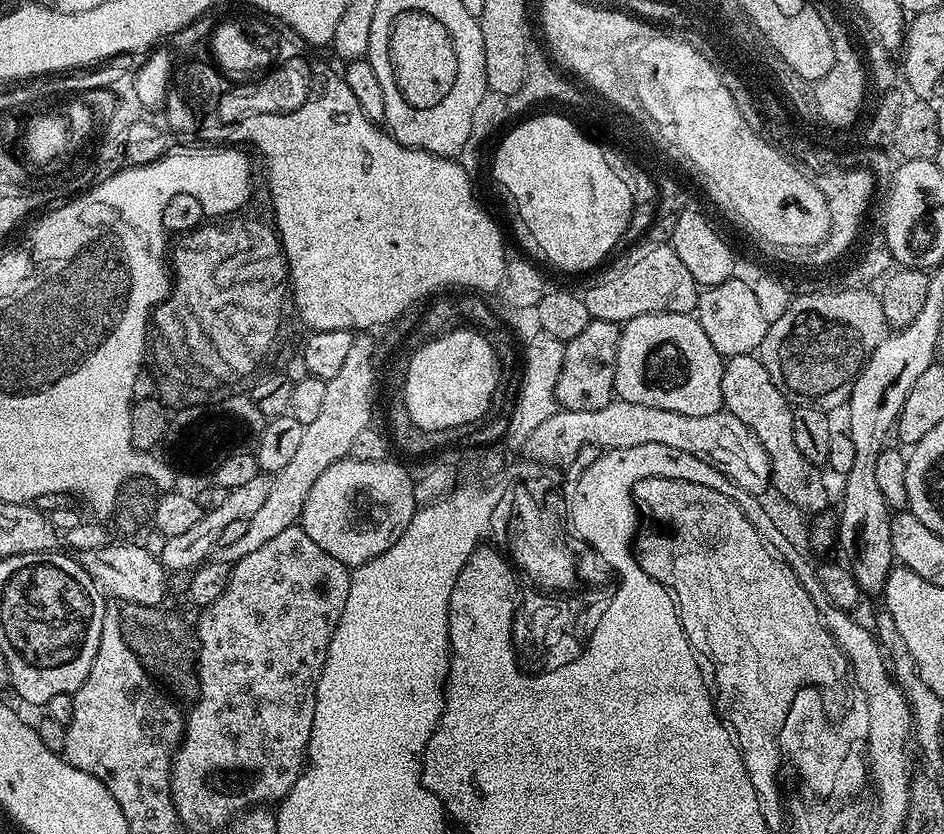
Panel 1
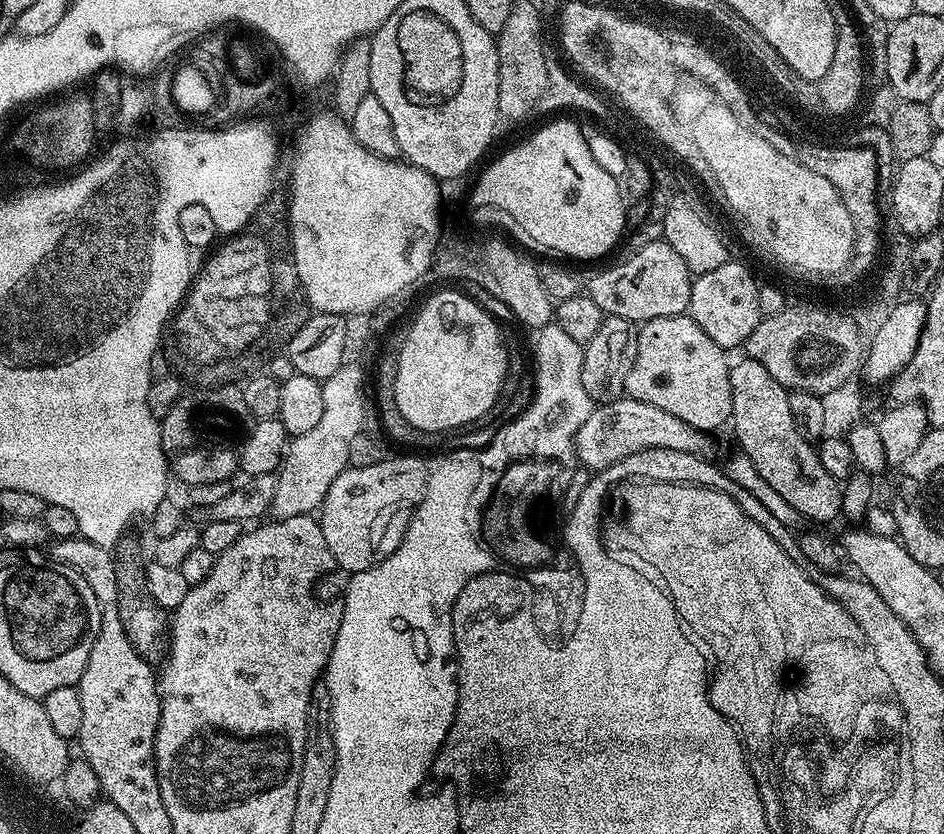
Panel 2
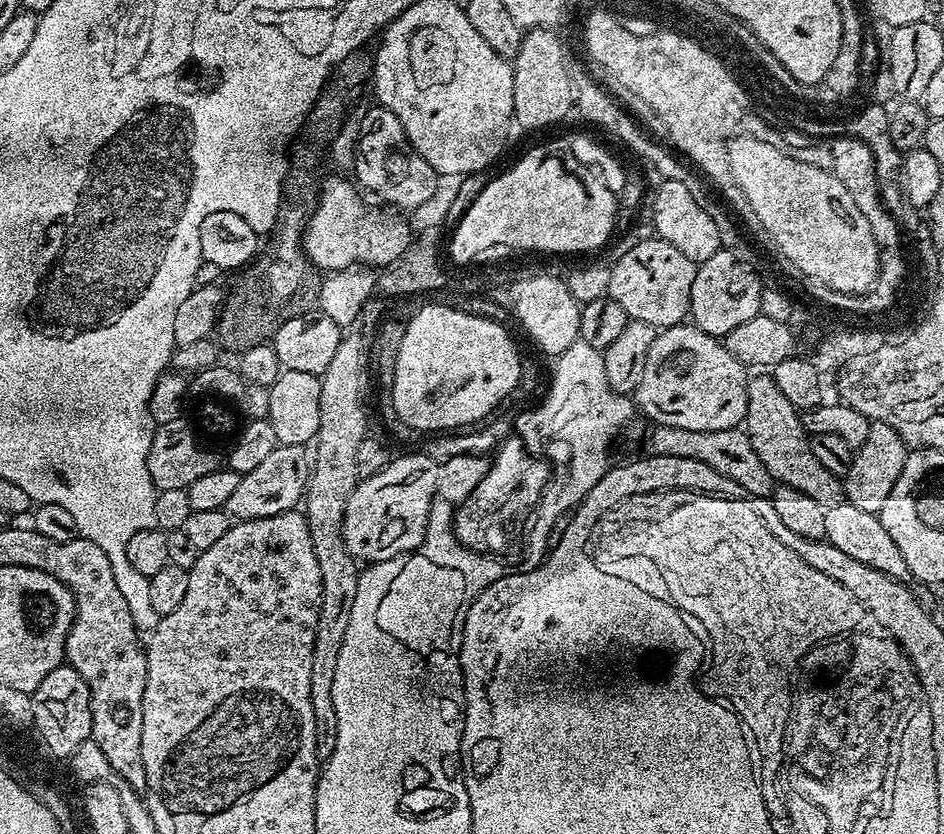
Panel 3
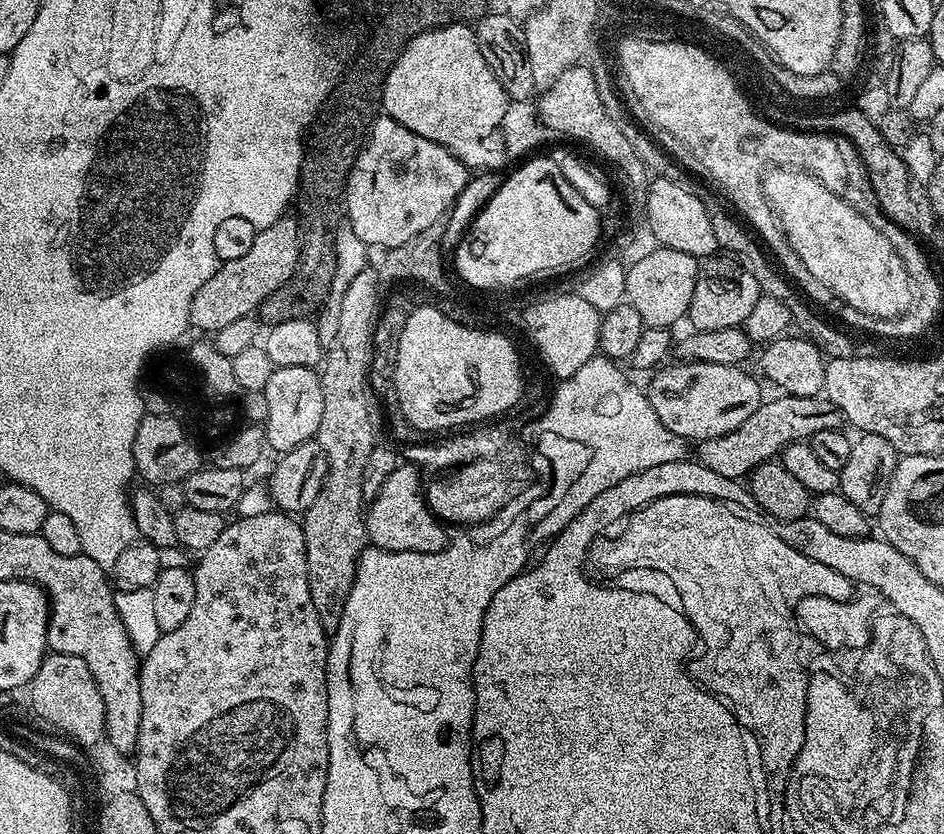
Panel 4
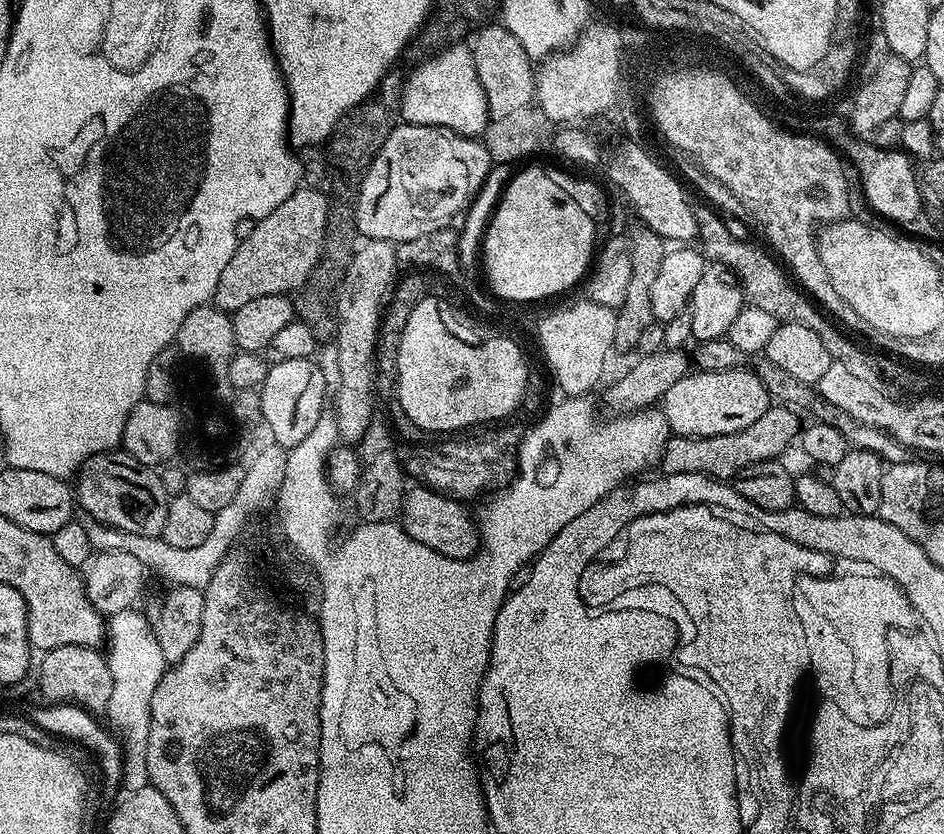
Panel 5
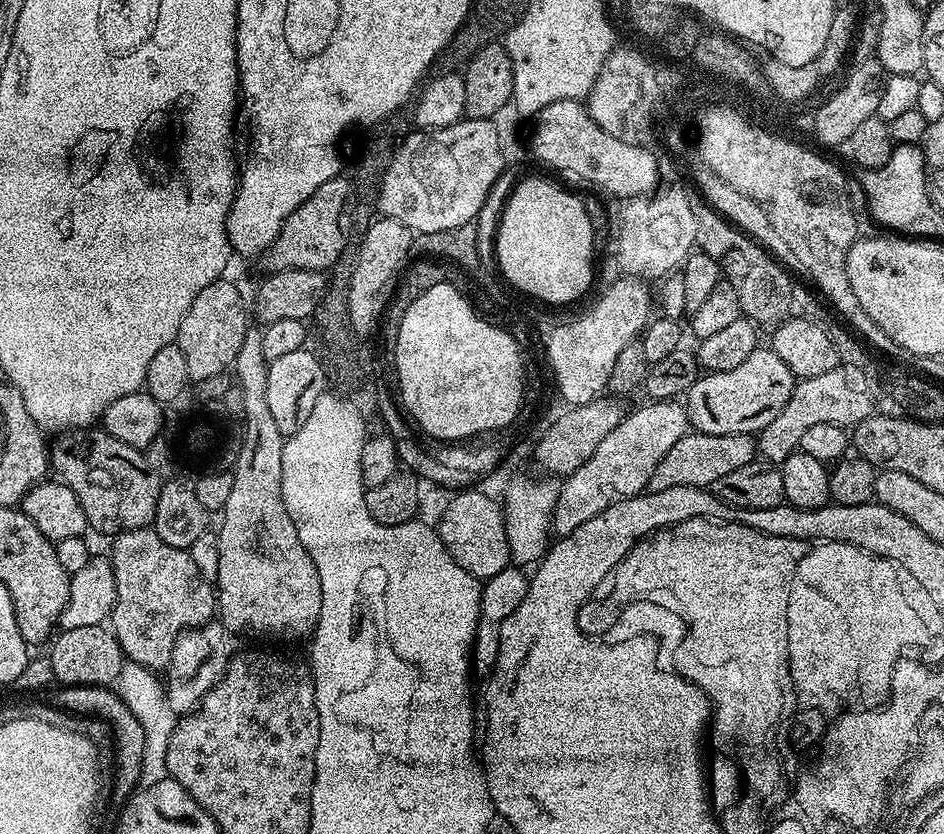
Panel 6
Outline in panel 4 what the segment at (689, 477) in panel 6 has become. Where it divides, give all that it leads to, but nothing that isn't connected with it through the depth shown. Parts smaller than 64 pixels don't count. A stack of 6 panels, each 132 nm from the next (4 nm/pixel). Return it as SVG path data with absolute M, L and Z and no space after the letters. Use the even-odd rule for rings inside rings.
M776 394L773 400L765 399L742 426L730 430L721 436L699 441L695 449L695 459L702 466L710 466L710 470L718 470L722 478L740 480L753 472L759 464L779 457L787 444L807 441L808 437L818 434L818 430L840 428L842 417L838 406L830 402L827 396L786 396Z

